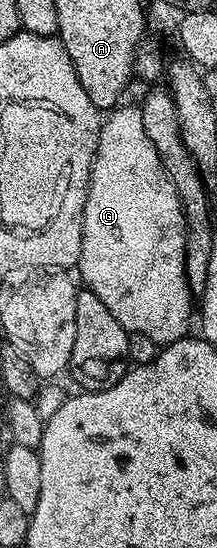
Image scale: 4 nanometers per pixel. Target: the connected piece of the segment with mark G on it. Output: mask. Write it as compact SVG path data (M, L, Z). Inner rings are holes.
M119 104L105 114L96 147L94 162L90 168L88 195L84 203L82 220L82 250L76 266L81 284L92 290L96 299L116 315L126 332L148 335L158 346L171 345L187 336L190 325L190 300L184 255L186 254L186 220L176 195L176 189L168 179L152 147L152 139L144 131L142 110L137 104Z

